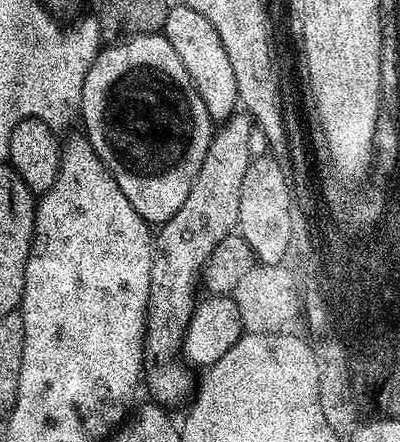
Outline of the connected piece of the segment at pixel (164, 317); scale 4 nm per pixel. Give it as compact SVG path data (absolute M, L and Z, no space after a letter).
M241 116L229 118L215 132L208 155L204 155L204 163L200 163L200 171L196 171L196 179L192 179L188 199L180 203L180 211L176 211L172 219L161 222L159 229L162 230L157 230L154 239L150 308L146 310L144 381L150 384L150 393L154 396L151 398L162 403L170 397L170 381L182 377L184 363L180 352L182 342L186 340L186 328L194 314L194 288L199 288L204 263L208 255L216 251L216 243L235 232L238 223L240 183L244 183L244 175L252 160L251 122Z

